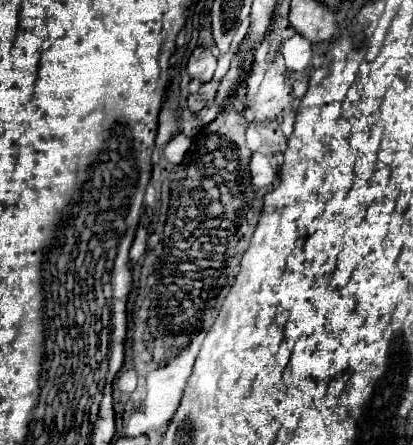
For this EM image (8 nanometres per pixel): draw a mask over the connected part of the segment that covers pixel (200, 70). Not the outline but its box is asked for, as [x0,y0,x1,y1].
[186,48,216,84]

